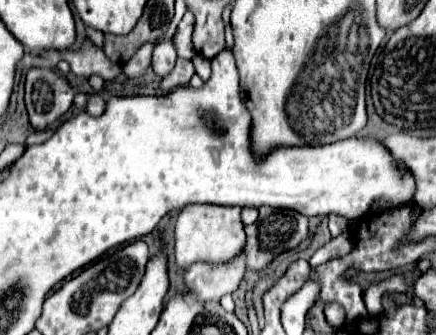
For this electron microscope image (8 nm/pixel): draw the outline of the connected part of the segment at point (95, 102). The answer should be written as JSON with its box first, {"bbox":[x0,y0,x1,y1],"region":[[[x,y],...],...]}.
{"bbox":[88,94,106,116],"region":[[[90,94],[90,98],[88,98],[90,102],[88,102],[88,114],[90,116],[100,116],[100,114],[104,114],[104,110],[106,110],[106,100],[100,96],[100,94]]]}

